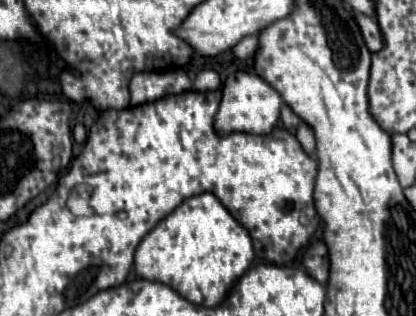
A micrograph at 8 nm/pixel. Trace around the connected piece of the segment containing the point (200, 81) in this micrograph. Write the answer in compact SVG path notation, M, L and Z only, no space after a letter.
M202 70L196 76L192 88L198 90L198 92L210 92L210 90L218 90L220 86L222 86L222 82L220 82L218 72L214 72L214 70Z

